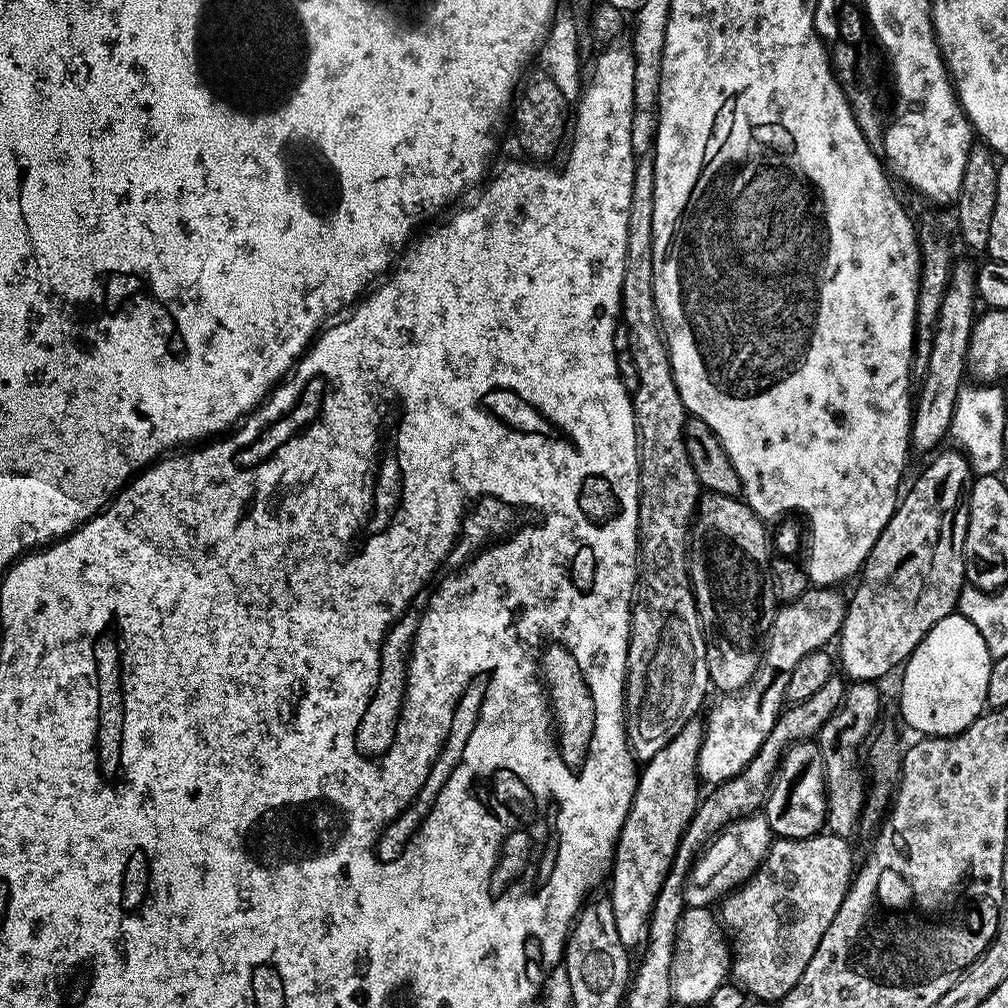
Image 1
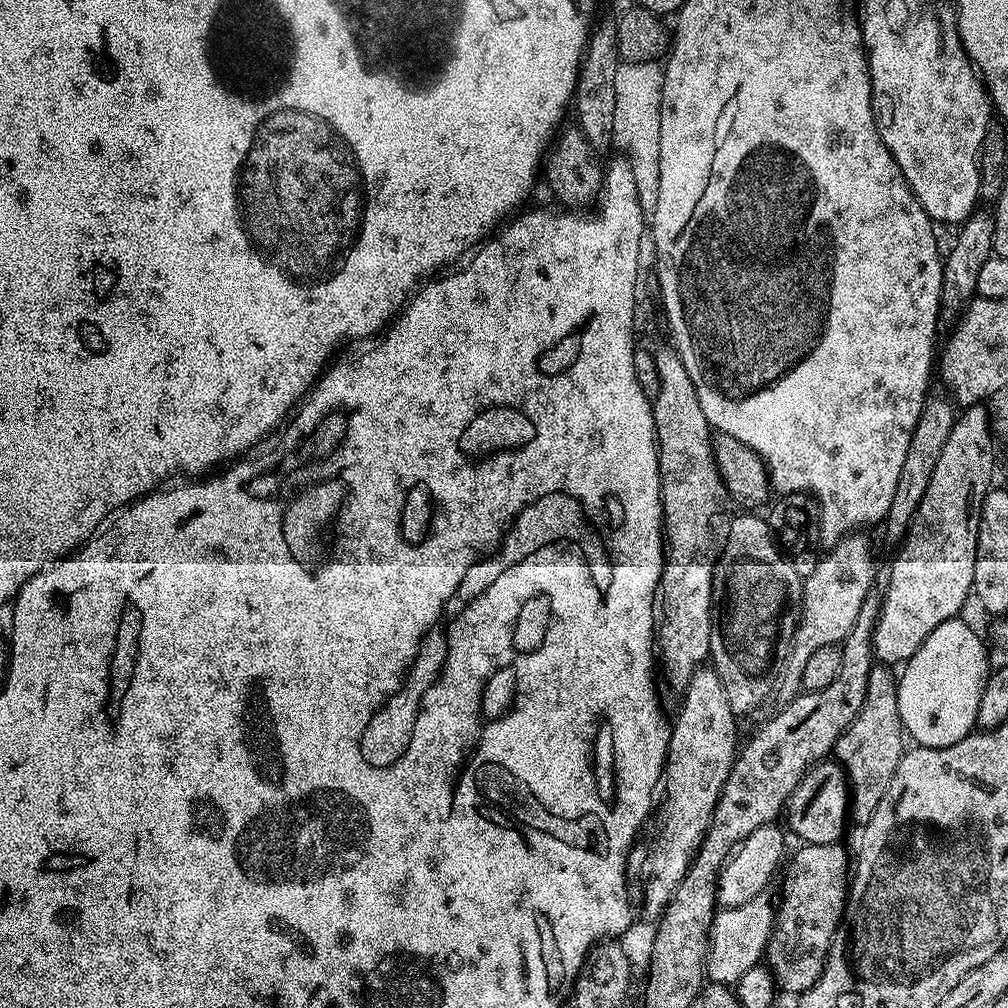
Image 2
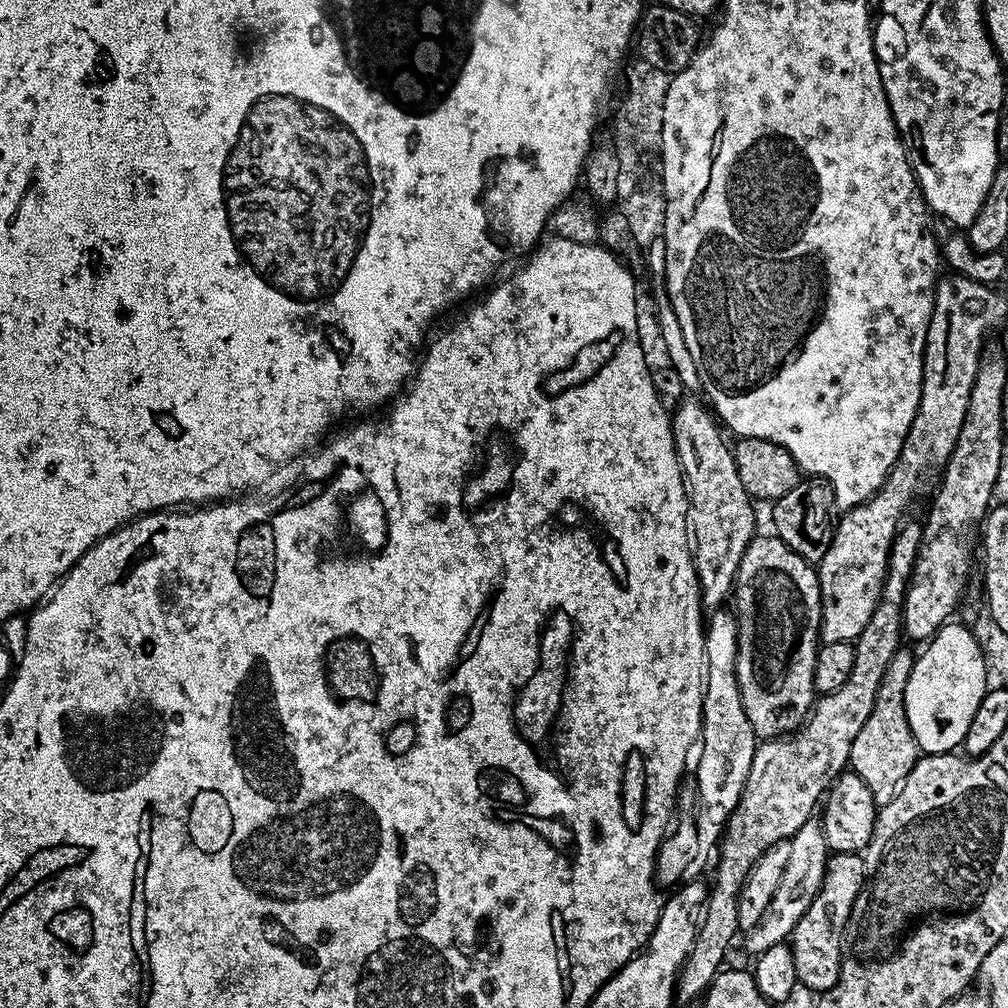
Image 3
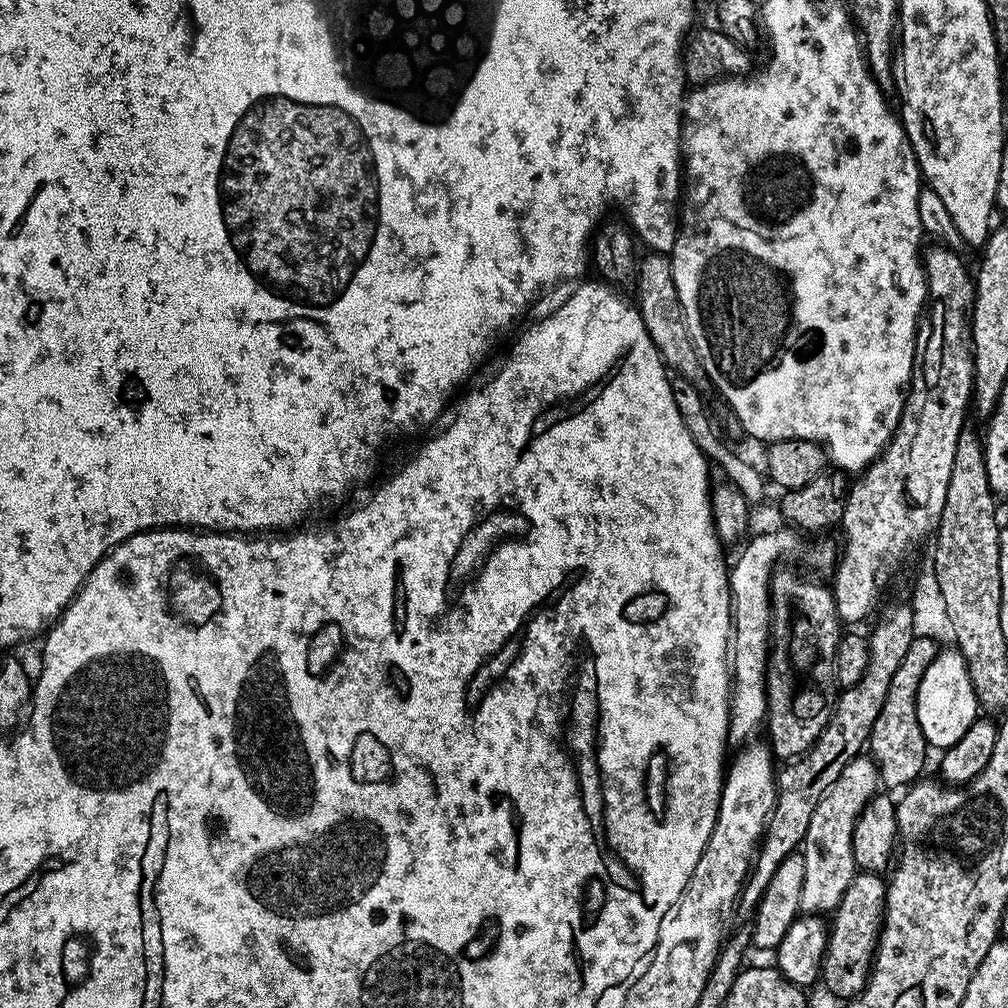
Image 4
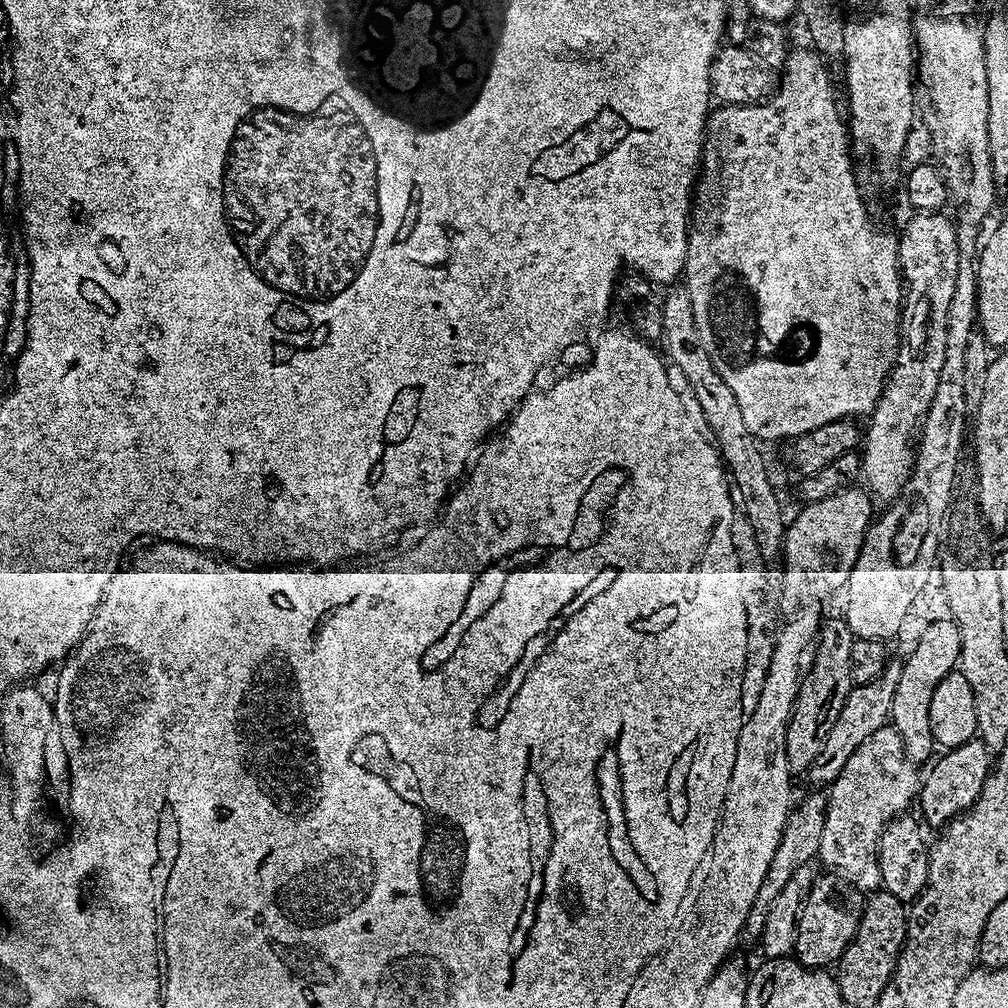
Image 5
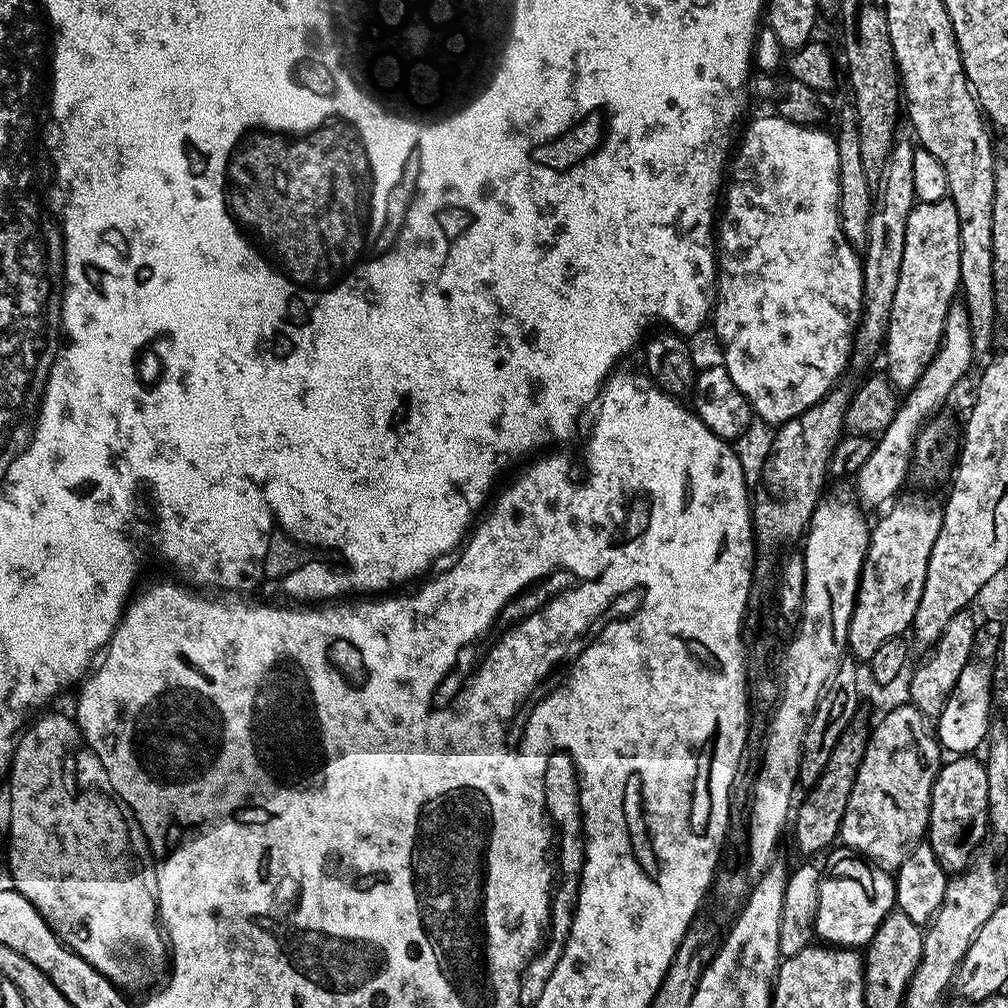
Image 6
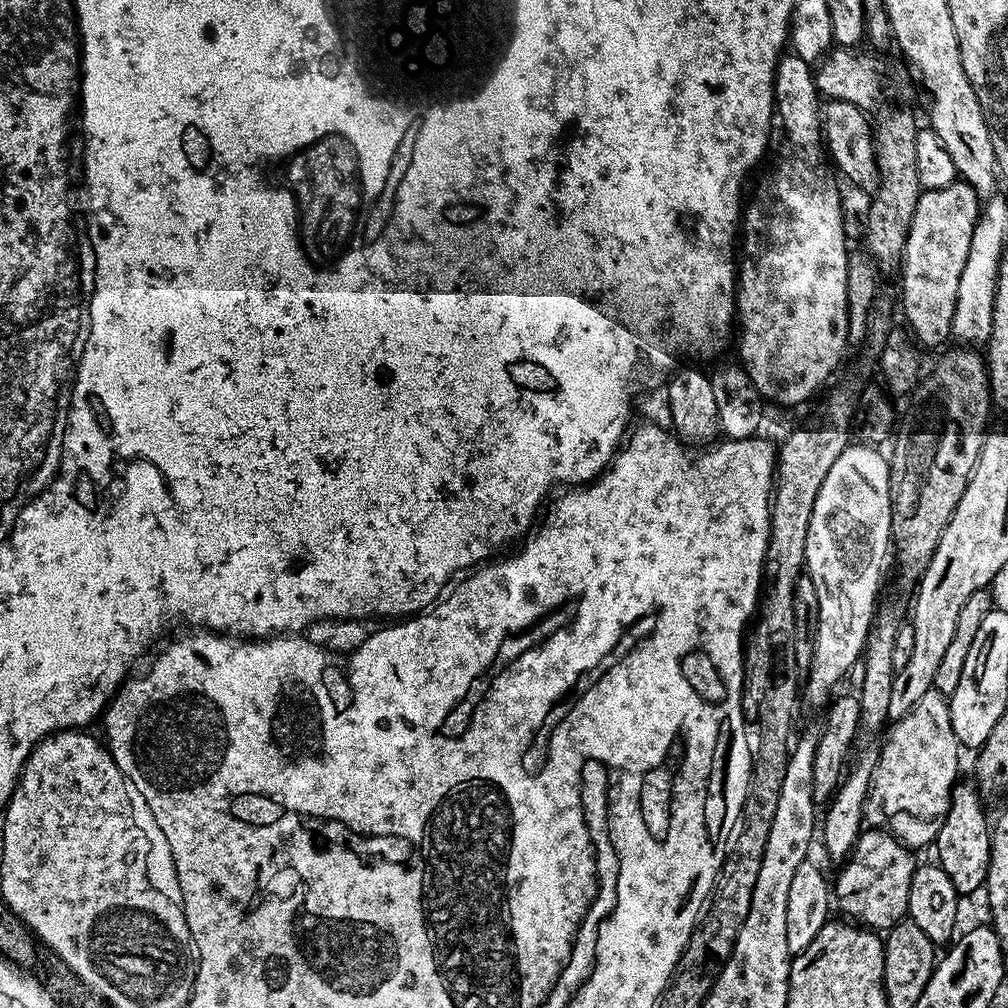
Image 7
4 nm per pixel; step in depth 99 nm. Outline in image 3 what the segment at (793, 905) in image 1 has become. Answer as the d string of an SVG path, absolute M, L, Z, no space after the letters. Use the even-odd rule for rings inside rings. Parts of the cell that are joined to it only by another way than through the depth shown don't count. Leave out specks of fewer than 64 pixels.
M837 852L829 855L824 881L806 914L794 926L790 937L790 947L794 958L796 979L815 994L829 992L838 982L840 967L844 957L844 931L854 902L864 885L864 858L854 852Z

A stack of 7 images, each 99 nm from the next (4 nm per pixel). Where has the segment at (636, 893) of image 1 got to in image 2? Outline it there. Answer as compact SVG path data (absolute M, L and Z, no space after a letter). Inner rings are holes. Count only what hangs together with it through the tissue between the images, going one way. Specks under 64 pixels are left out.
M701 666L696 669L696 673L690 678L687 688L683 689L682 696L684 696L684 705L680 708L680 713L677 714L676 720L674 716L674 723L670 728L670 735L668 738L668 759L664 762L664 774L662 777L662 796L664 792L664 801L659 801L658 804L658 830L660 832L660 845L658 845L652 854L652 870L648 881L644 884L644 912L648 916L653 918L659 918L664 914L664 907L670 903L672 896L676 893L677 886L680 885L680 880L683 878L688 864L692 858L693 853L700 847L700 843L704 841L704 832L708 828L709 822L712 820L712 815L716 809L716 803L720 797L720 791L724 788L726 778L730 774L732 769L732 763L736 761L736 754L738 751L738 743L736 744L736 723L738 723L738 717L735 712L730 710L730 702L726 702L726 690L722 686L722 682L718 678L718 674L710 666Z

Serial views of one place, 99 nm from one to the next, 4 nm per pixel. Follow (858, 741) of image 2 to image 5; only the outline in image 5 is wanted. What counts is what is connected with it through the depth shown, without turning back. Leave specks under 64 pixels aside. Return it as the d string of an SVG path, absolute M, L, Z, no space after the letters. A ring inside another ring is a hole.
M951 618L936 620L923 631L918 646L913 653L903 659L900 664L898 690L894 694L894 706L890 717L891 723L904 739L904 749L911 760L923 762L931 761L934 741L930 726L930 702L934 692L941 682L951 672L957 671L962 650L962 634L956 621Z

